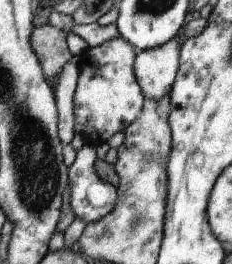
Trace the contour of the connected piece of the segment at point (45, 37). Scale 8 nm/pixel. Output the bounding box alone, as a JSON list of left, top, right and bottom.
[30,25,72,85]

